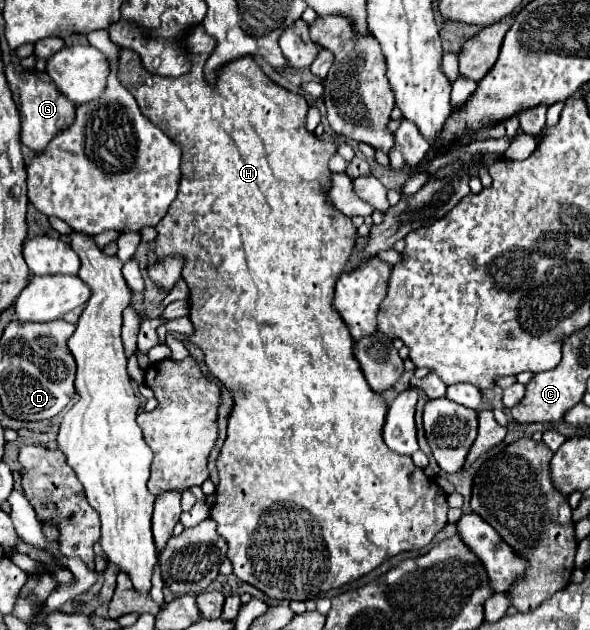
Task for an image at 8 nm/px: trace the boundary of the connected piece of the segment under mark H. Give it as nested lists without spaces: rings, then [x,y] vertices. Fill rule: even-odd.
[[[196,26],[196,28],[192,28],[192,30],[188,32],[188,36],[186,36],[184,42],[186,42],[188,58],[190,58],[190,62],[192,62],[192,70],[190,70],[188,74],[180,76],[180,78],[164,78],[164,76],[152,76],[152,74],[146,74],[144,66],[140,64],[140,58],[136,56],[136,52],[130,52],[130,50],[122,50],[122,54],[120,54],[120,62],[118,62],[118,72],[120,72],[120,80],[122,80],[122,84],[124,84],[124,86],[134,94],[134,98],[136,98],[136,102],[138,102],[142,114],[148,116],[148,118],[152,120],[154,126],[158,126],[164,134],[168,134],[168,136],[170,136],[176,144],[180,144],[180,148],[182,148],[182,180],[180,180],[180,192],[178,192],[178,196],[176,196],[176,200],[172,202],[172,206],[170,206],[168,214],[164,216],[164,220],[156,226],[156,228],[158,228],[158,238],[154,240],[154,252],[156,252],[158,258],[164,258],[166,254],[180,254],[180,256],[184,256],[182,278],[184,278],[184,280],[188,282],[188,286],[190,286],[190,320],[192,320],[192,324],[194,324],[194,328],[196,328],[196,332],[190,336],[190,342],[194,342],[196,346],[200,346],[200,348],[204,350],[204,354],[206,354],[206,364],[208,364],[210,372],[212,372],[212,374],[214,374],[214,376],[216,376],[224,386],[228,386],[228,388],[234,392],[234,400],[236,400],[234,412],[232,412],[232,416],[230,416],[230,420],[228,420],[228,438],[226,438],[226,444],[224,444],[224,448],[222,448],[222,452],[220,452],[220,458],[216,460],[216,466],[218,466],[218,470],[220,470],[220,482],[218,482],[218,488],[216,488],[218,498],[216,498],[216,504],[212,506],[210,518],[218,522],[218,532],[220,532],[220,536],[224,536],[224,540],[228,542],[228,558],[230,558],[230,562],[234,564],[234,574],[236,574],[242,582],[248,582],[248,584],[256,586],[256,588],[262,590],[268,598],[276,598],[276,600],[314,600],[314,598],[318,598],[320,594],[324,594],[324,592],[328,592],[328,590],[332,590],[332,588],[340,588],[340,586],[344,586],[344,584],[348,584],[348,582],[352,582],[352,580],[358,580],[358,578],[366,576],[368,572],[372,572],[374,568],[378,568],[384,560],[388,560],[388,558],[392,558],[392,556],[396,556],[396,554],[400,554],[400,552],[420,550],[420,548],[428,546],[428,544],[432,542],[432,538],[434,538],[434,536],[436,536],[444,526],[446,526],[446,512],[448,512],[446,494],[444,494],[444,490],[442,490],[436,482],[432,482],[432,480],[424,474],[422,468],[414,466],[414,462],[412,462],[410,456],[394,454],[394,452],[384,444],[384,440],[382,440],[382,426],[384,426],[384,420],[386,420],[388,404],[386,404],[386,400],[384,400],[380,394],[376,394],[376,392],[372,392],[372,388],[368,388],[368,382],[364,380],[364,374],[360,372],[360,364],[356,364],[356,358],[352,356],[354,340],[352,340],[352,336],[350,336],[346,324],[344,324],[342,318],[338,316],[338,312],[332,308],[334,284],[336,284],[338,276],[342,274],[342,268],[344,268],[344,264],[348,262],[348,256],[350,256],[350,252],[352,252],[352,248],[354,248],[354,240],[356,240],[356,236],[358,236],[358,234],[356,234],[356,228],[354,228],[354,224],[352,224],[352,220],[350,220],[348,216],[344,216],[342,212],[338,212],[334,206],[330,206],[330,204],[326,202],[326,198],[324,198],[324,196],[326,196],[328,182],[330,182],[328,160],[336,154],[336,146],[334,146],[332,142],[318,140],[314,134],[310,134],[310,132],[304,128],[304,124],[306,124],[306,112],[308,112],[308,104],[306,104],[306,100],[304,100],[302,96],[298,96],[298,94],[292,94],[292,92],[288,92],[288,90],[276,86],[276,84],[274,84],[274,82],[272,82],[272,80],[270,80],[270,78],[268,78],[268,76],[258,68],[258,64],[254,64],[252,58],[240,58],[240,60],[234,60],[234,62],[226,64],[226,66],[220,70],[216,84],[214,84],[214,86],[208,86],[206,80],[204,80],[202,68],[204,68],[208,56],[212,54],[214,40],[204,32],[202,26]],[[288,532],[298,532],[298,534],[300,534],[300,542],[298,542],[296,538],[290,538]],[[278,534],[286,534],[286,538],[280,542],[280,540],[276,538]],[[286,542],[292,542],[292,544],[296,542],[296,544],[298,544],[298,546],[296,546],[298,552],[294,554],[294,558],[284,554],[286,550],[282,550],[282,544],[286,546]]]

